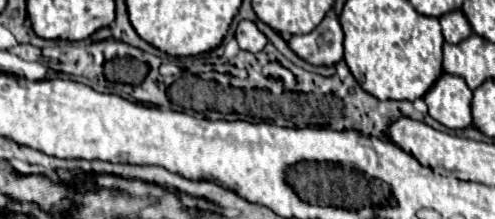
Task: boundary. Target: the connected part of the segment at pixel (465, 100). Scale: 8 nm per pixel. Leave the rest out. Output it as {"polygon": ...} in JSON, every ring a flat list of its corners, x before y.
{"polygon":[[443,73,425,93,429,115,449,129,463,129,471,125,471,89,457,77]]}

